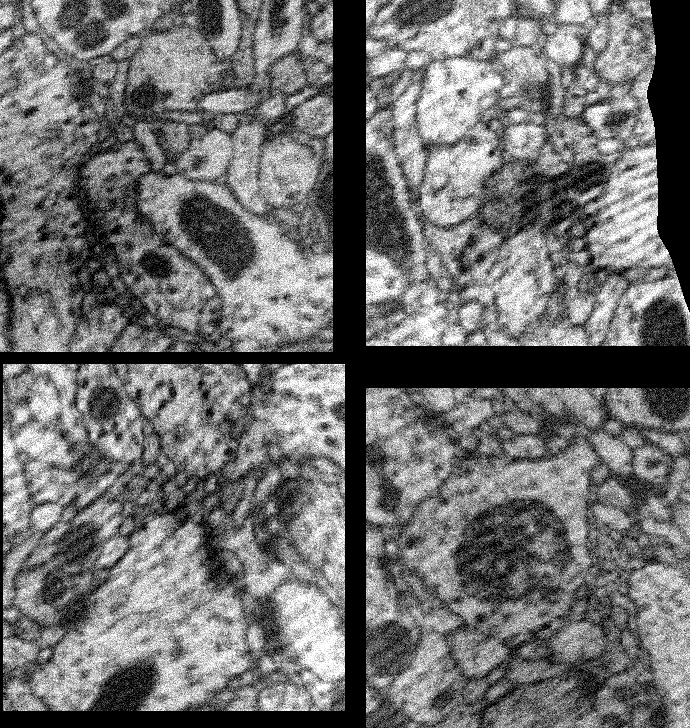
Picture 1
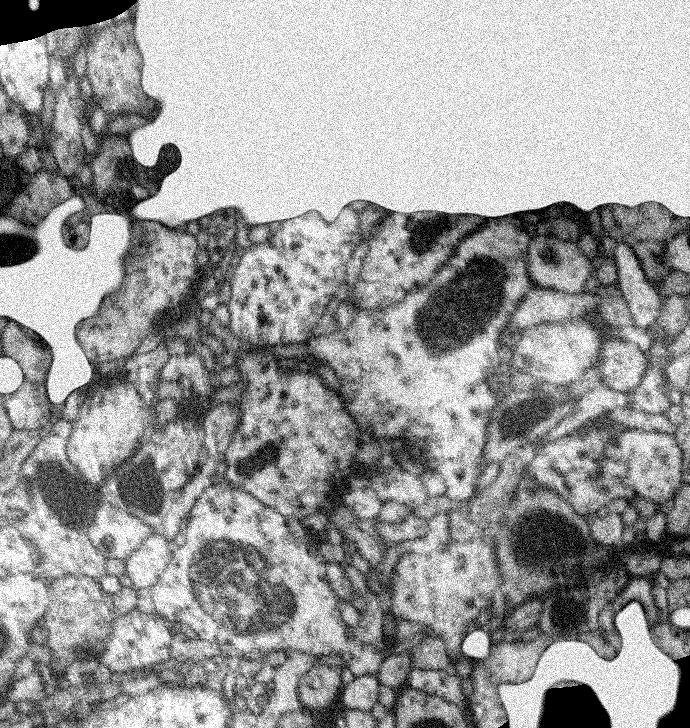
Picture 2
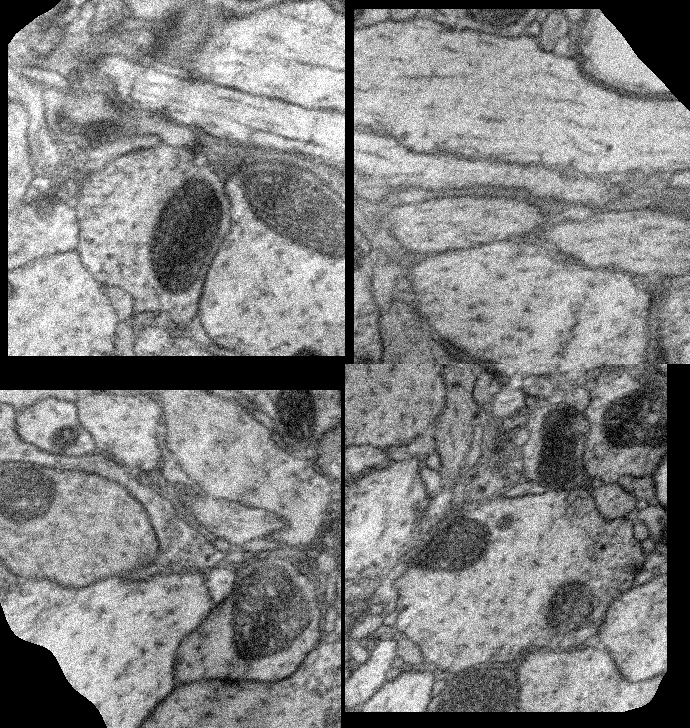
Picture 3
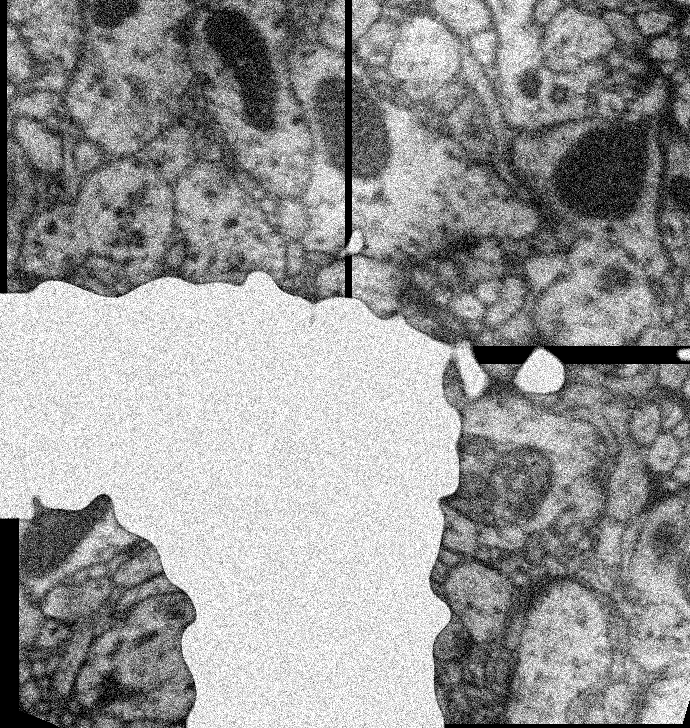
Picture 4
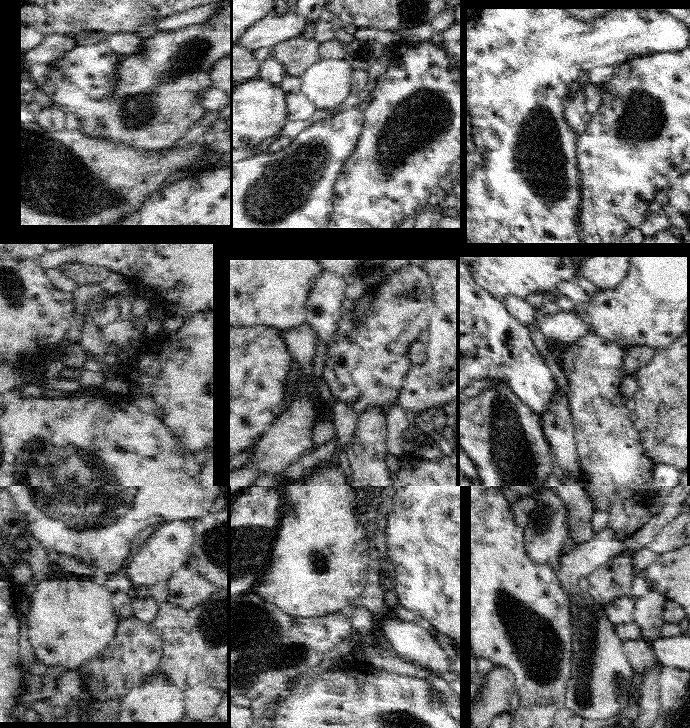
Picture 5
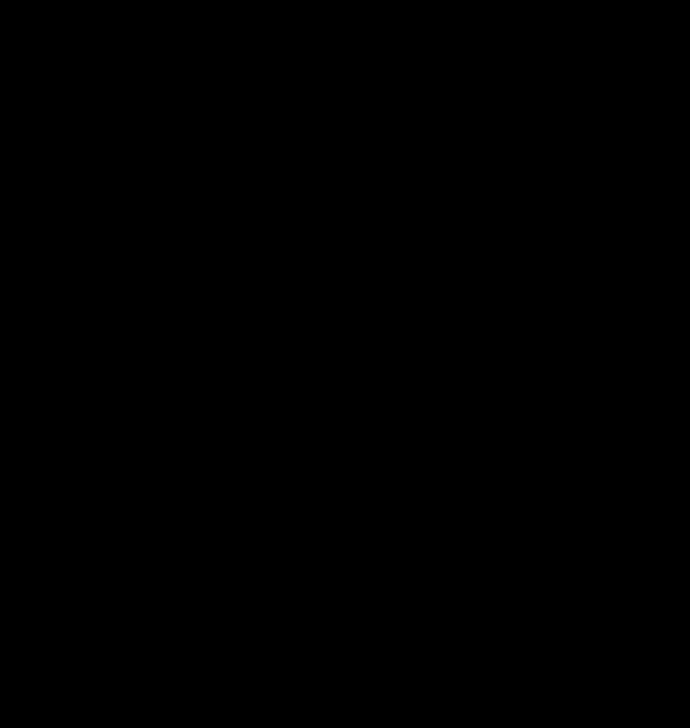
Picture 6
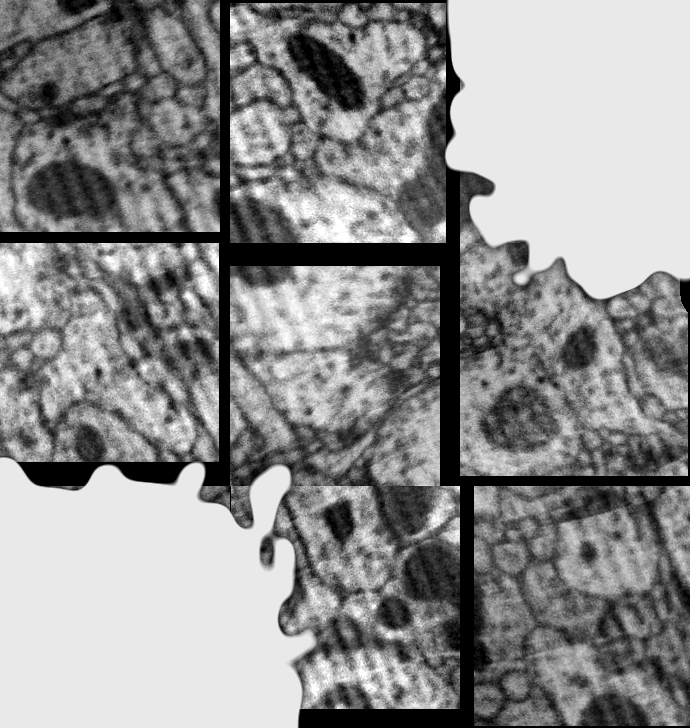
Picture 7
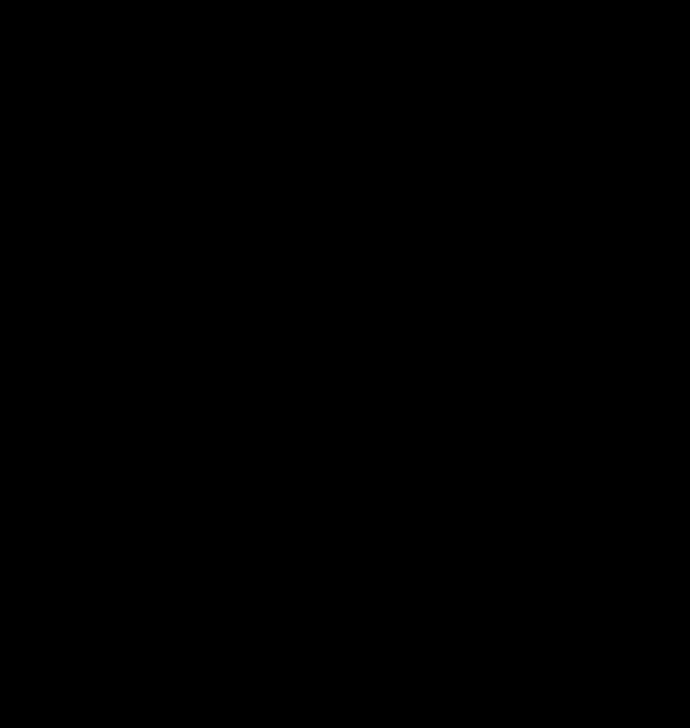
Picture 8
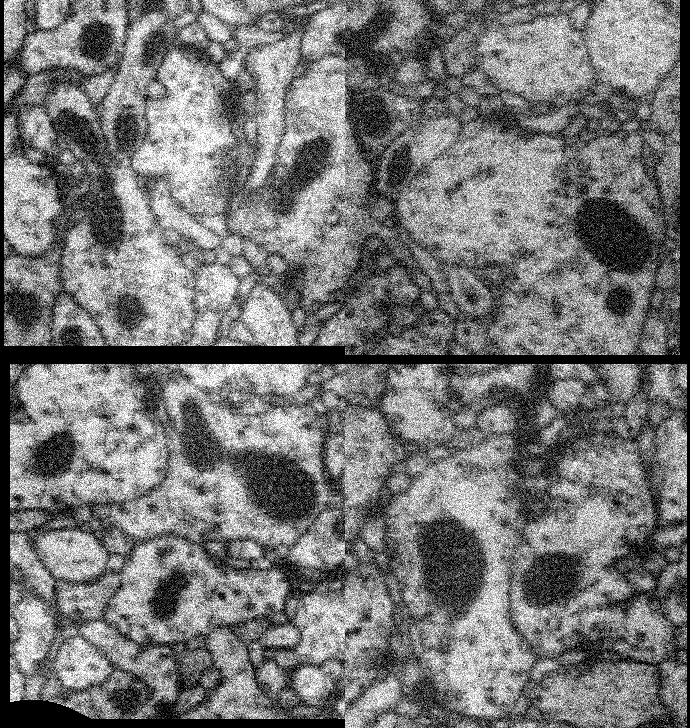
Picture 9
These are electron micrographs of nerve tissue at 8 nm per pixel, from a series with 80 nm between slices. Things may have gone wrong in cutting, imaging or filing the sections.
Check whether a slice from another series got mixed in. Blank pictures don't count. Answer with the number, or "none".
3

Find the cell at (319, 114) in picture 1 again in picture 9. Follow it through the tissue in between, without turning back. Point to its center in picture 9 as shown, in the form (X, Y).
(80, 602)

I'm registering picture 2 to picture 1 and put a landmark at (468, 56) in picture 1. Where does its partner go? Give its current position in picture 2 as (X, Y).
(682, 461)

